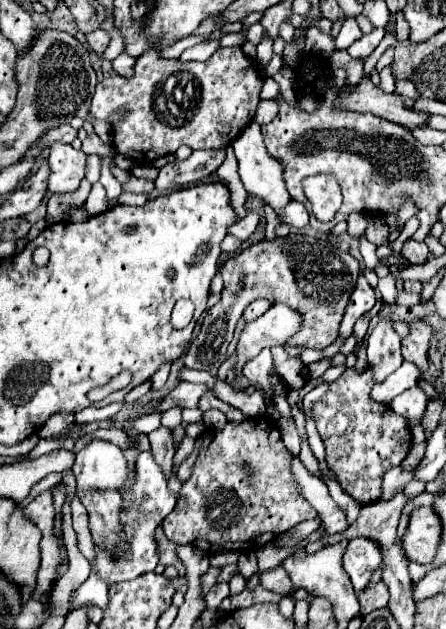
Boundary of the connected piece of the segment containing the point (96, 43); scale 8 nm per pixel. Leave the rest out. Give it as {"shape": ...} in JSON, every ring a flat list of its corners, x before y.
{"shape":[[98,29,98,31,88,33,88,35,86,35,86,41,88,41,88,45,90,45,90,49,92,49,94,53,102,55,102,53,106,51,108,43,110,43,110,37,108,37,106,31,100,31,100,29]]}

